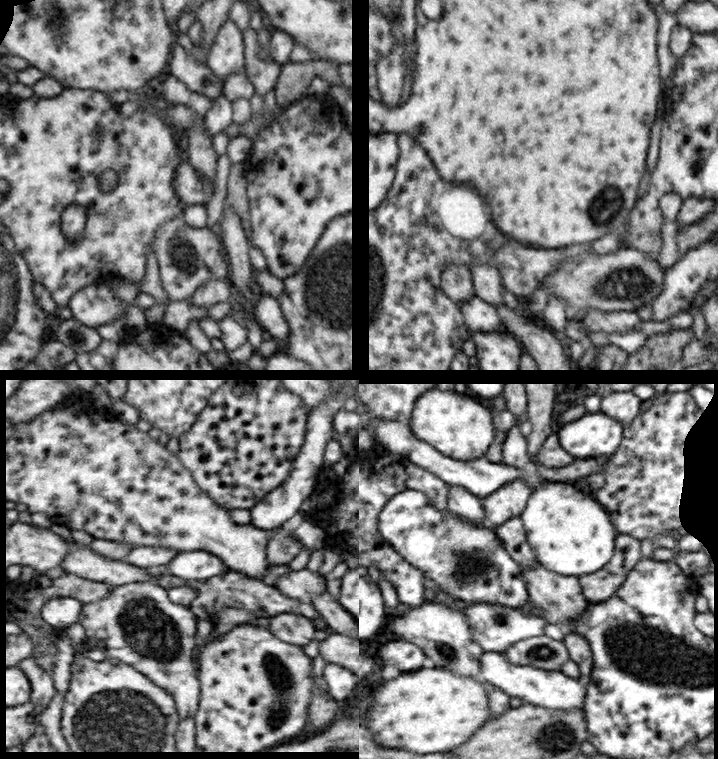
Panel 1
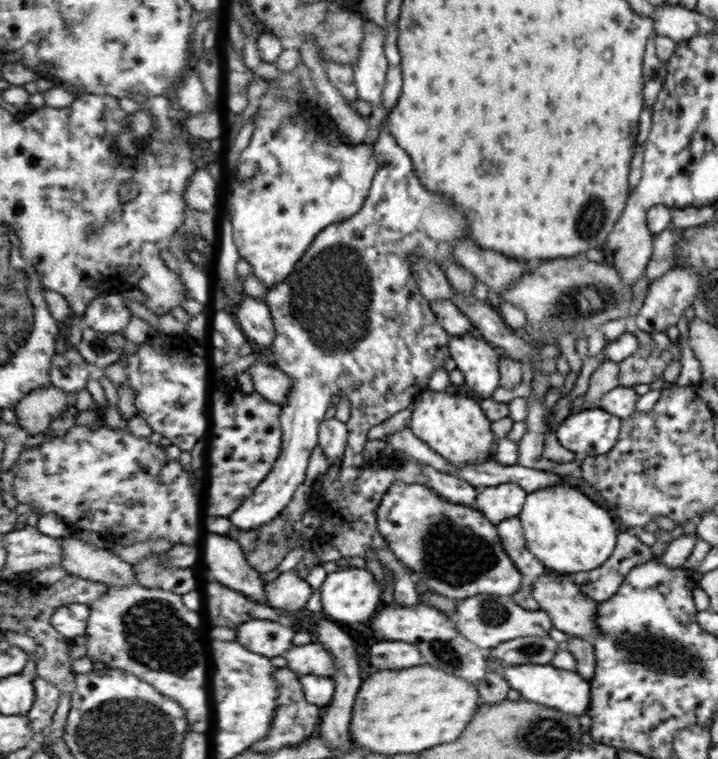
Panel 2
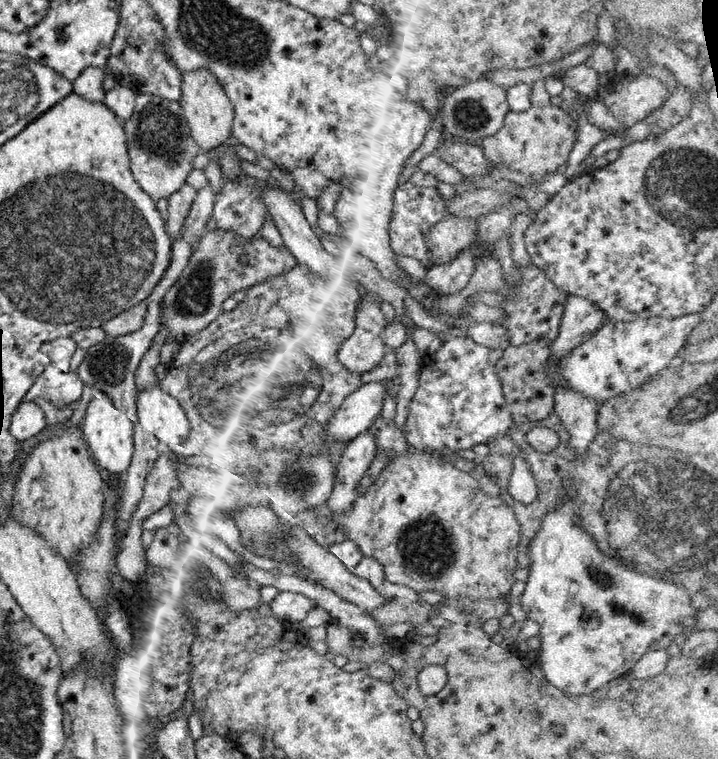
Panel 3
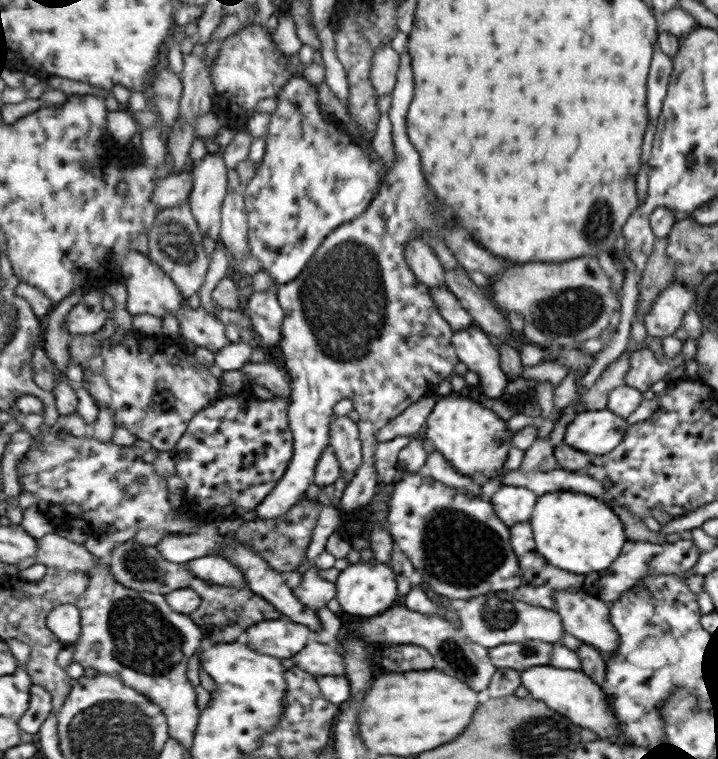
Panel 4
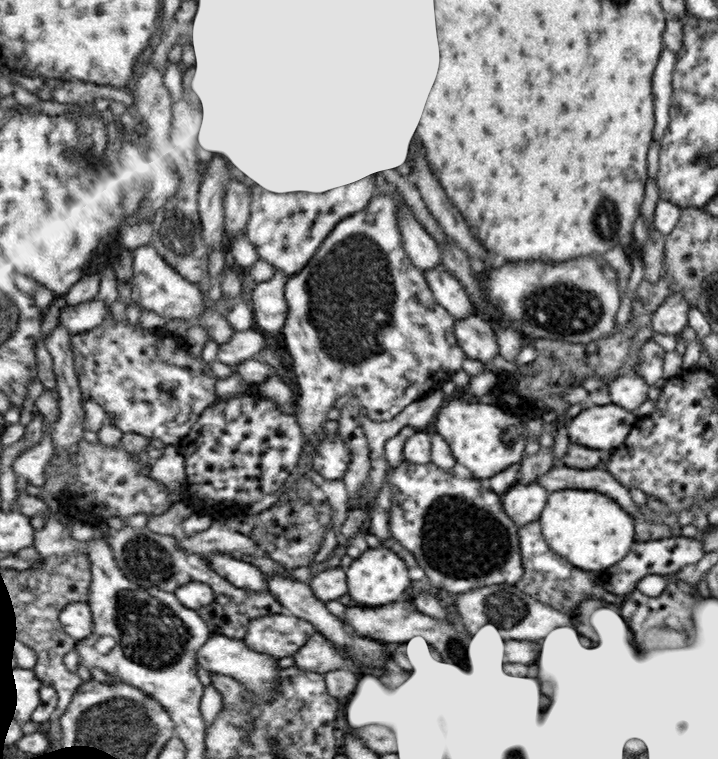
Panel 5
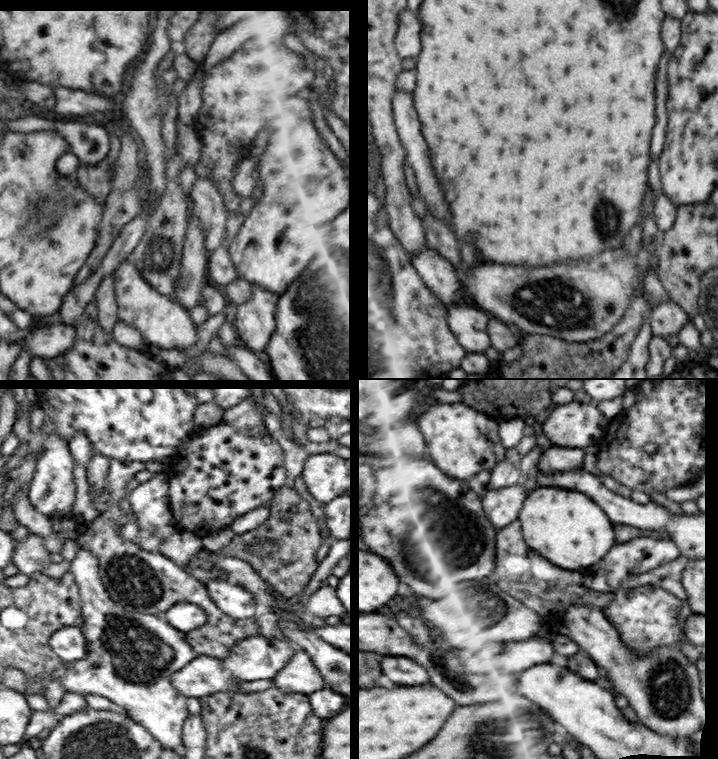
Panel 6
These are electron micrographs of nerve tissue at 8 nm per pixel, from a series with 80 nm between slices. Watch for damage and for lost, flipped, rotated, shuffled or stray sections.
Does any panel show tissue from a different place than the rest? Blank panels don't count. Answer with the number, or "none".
3

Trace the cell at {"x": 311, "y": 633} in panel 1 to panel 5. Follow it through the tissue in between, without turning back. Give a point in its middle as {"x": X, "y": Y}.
{"x": 282, "y": 636}

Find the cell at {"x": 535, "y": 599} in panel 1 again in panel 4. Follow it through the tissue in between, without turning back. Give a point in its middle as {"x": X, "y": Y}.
{"x": 588, "y": 620}

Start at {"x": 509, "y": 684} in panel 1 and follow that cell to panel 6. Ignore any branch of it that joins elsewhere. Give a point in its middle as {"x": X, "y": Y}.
{"x": 589, "y": 711}

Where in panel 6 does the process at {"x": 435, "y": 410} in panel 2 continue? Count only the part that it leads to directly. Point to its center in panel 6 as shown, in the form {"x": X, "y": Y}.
{"x": 464, "y": 442}

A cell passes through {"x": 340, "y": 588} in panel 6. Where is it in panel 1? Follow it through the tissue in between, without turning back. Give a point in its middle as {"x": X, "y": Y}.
{"x": 359, "y": 603}

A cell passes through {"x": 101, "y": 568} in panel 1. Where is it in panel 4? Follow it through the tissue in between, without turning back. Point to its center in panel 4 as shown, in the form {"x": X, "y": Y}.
{"x": 53, "y": 551}

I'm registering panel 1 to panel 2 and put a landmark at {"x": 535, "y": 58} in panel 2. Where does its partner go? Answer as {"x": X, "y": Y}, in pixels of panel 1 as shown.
{"x": 551, "y": 48}

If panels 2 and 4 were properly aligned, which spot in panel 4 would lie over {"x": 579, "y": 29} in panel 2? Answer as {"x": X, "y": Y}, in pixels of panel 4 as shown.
{"x": 586, "y": 29}

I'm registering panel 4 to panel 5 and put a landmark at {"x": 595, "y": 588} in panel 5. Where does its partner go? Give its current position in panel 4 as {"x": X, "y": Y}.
{"x": 589, "y": 593}

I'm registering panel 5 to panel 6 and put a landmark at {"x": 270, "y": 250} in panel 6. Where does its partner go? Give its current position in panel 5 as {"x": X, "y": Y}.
{"x": 283, "y": 227}

